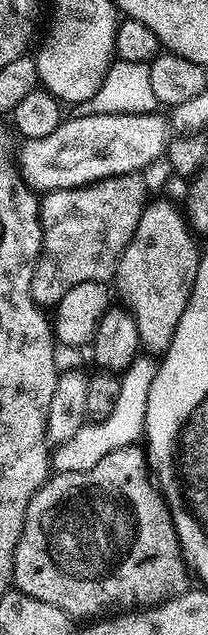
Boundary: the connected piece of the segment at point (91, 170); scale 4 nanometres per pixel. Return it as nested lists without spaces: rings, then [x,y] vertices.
[[[155,111],[153,113],[144,114],[92,114],[87,117],[71,116],[63,120],[60,127],[56,127],[56,131],[52,131],[52,135],[44,135],[44,139],[32,139],[31,141],[23,140],[22,146],[18,149],[18,161],[16,157],[16,168],[22,176],[23,182],[29,185],[35,191],[53,191],[55,189],[80,189],[83,185],[91,185],[93,181],[99,181],[105,177],[115,177],[121,173],[136,173],[145,170],[145,165],[150,165],[154,160],[161,158],[166,152],[166,143],[168,140],[168,132],[166,133],[166,121],[161,117],[161,112]]]

